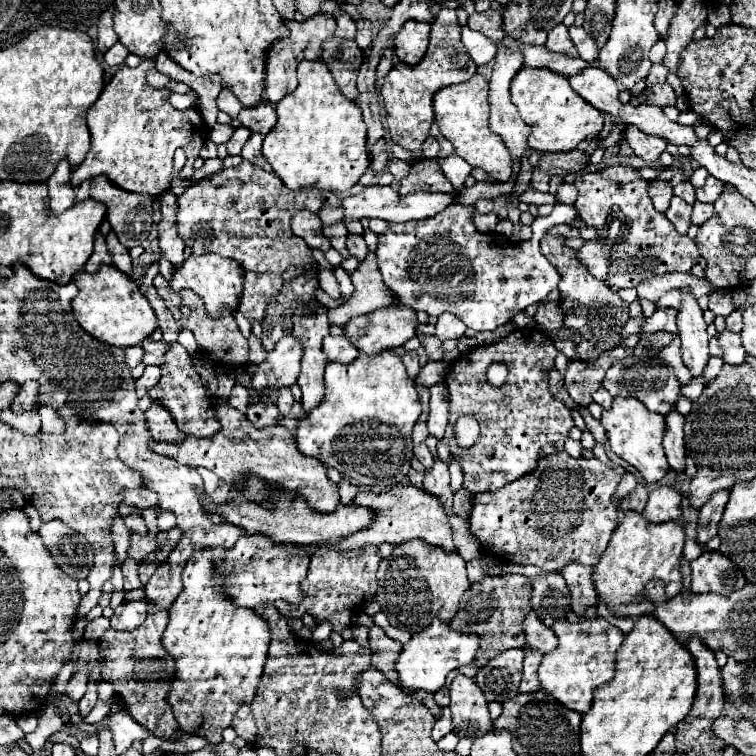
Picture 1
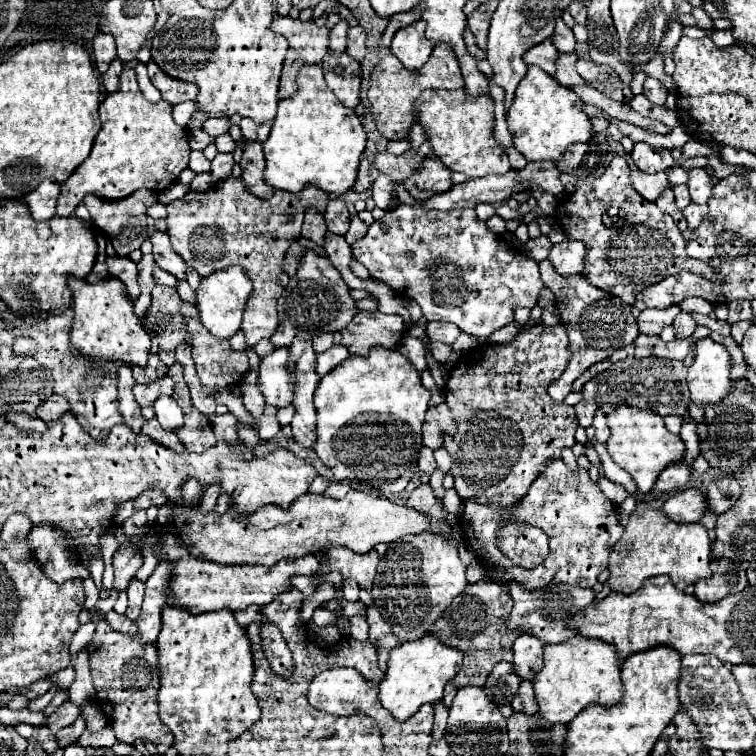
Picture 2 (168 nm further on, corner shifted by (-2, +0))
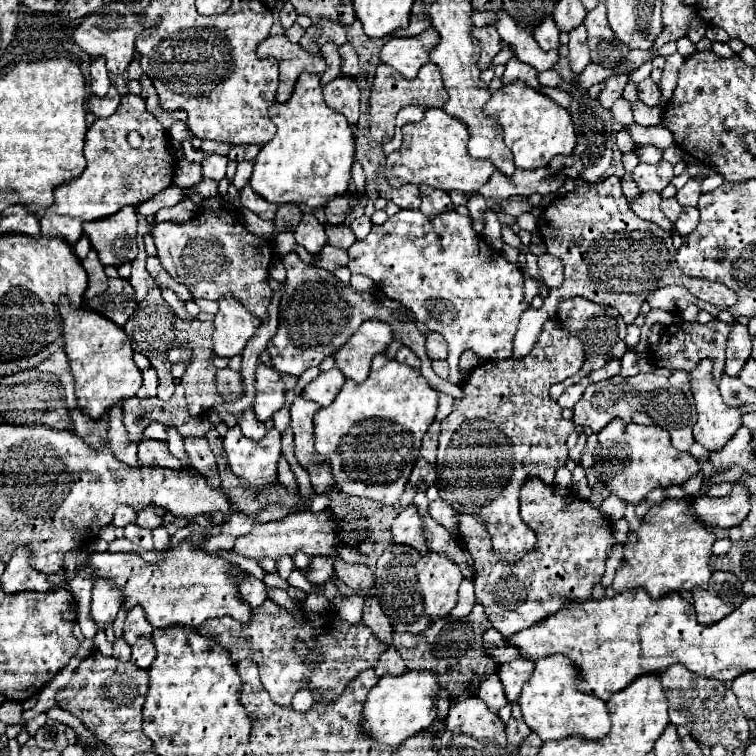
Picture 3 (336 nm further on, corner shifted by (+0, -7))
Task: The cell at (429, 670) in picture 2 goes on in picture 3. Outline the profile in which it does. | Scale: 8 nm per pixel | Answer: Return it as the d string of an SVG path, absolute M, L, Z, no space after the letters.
M407 671L399 677L381 677L365 699L361 731L377 743L399 747L405 739L417 735L435 721L437 693L439 693L439 683L435 673Z

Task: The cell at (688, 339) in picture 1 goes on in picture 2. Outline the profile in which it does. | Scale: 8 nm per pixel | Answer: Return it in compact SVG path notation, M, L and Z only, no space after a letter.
M699 338L693 346L695 358L689 366L687 384L691 398L701 404L713 404L723 398L729 390L729 370L731 370L731 356L723 344L715 340Z

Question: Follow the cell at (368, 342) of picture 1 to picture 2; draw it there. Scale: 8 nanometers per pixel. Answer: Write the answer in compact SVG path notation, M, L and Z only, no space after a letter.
M359 310L349 326L341 330L341 336L341 344L347 346L353 356L365 356L369 348L377 344L383 348L395 348L405 336L405 322L399 314Z

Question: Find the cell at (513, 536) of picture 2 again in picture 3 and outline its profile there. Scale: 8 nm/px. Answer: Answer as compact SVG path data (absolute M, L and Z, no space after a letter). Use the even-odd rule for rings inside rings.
M547 321L539 333L535 347L521 359L511 361L485 361L475 367L463 381L461 389L465 399L455 401L453 411L441 421L441 437L437 451L437 487L441 499L451 505L457 513L475 515L483 521L491 533L493 549L505 563L513 563L535 547L535 533L523 525L519 517L519 489L529 475L539 477L543 483L553 485L555 471L567 461L567 437L575 431L573 421L565 421L561 407L549 399L549 387L571 375L575 375L587 357L583 343L565 333L555 321ZM475 421L489 421L495 429L475 429Z

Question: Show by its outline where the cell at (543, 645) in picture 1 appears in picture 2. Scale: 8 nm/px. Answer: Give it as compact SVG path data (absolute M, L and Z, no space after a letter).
M519 634L513 644L513 664L521 678L533 678L543 666L543 640L533 634Z

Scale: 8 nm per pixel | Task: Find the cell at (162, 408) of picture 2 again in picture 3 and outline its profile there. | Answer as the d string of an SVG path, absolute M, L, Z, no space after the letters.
M167 427L167 433L169 433L169 443L167 443L167 447L169 447L169 451L183 463L183 469L193 469L193 465L189 463L189 459L187 459L187 453L185 453L185 449L183 449L183 437L179 435L179 431L175 429L175 427Z

